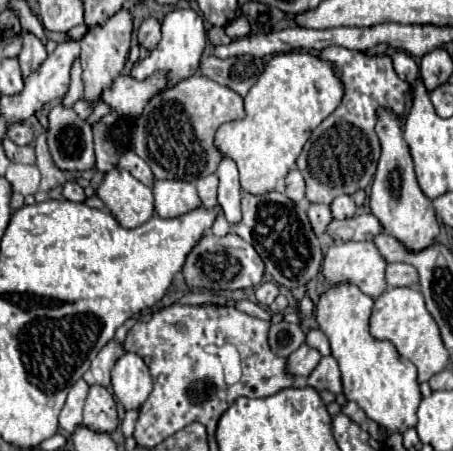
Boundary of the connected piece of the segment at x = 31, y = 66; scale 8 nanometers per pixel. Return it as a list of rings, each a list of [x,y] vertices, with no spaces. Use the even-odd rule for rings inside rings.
[[[26,33],[24,49],[22,49],[22,53],[18,55],[20,69],[22,69],[22,77],[26,79],[32,71],[36,71],[36,69],[46,61],[46,57],[48,57],[48,53],[46,53],[44,45],[42,45],[32,33]]]

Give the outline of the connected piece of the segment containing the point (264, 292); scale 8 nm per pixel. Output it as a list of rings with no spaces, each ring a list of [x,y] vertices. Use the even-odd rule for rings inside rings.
[[[262,283],[258,289],[256,289],[256,299],[260,305],[270,305],[274,299],[278,297],[278,285],[274,283]]]

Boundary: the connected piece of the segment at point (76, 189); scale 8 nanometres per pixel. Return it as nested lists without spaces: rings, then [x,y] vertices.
[[[68,181],[66,185],[64,185],[64,197],[68,199],[68,201],[74,201],[74,203],[82,203],[86,197],[84,197],[84,189],[76,183],[76,181]]]

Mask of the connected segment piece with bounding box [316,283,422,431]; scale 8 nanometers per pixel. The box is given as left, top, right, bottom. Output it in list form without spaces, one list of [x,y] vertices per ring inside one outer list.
[[[338,283],[338,285],[332,285],[330,289],[326,289],[320,295],[318,305],[316,305],[316,321],[318,321],[320,329],[326,333],[328,341],[330,341],[332,357],[340,365],[344,395],[350,401],[356,401],[370,419],[388,427],[388,431],[406,431],[408,427],[416,425],[416,409],[418,409],[418,403],[422,399],[420,387],[418,387],[418,381],[416,381],[416,367],[408,359],[404,359],[390,341],[374,339],[370,335],[372,307],[374,307],[374,299],[364,295],[356,285]]]

